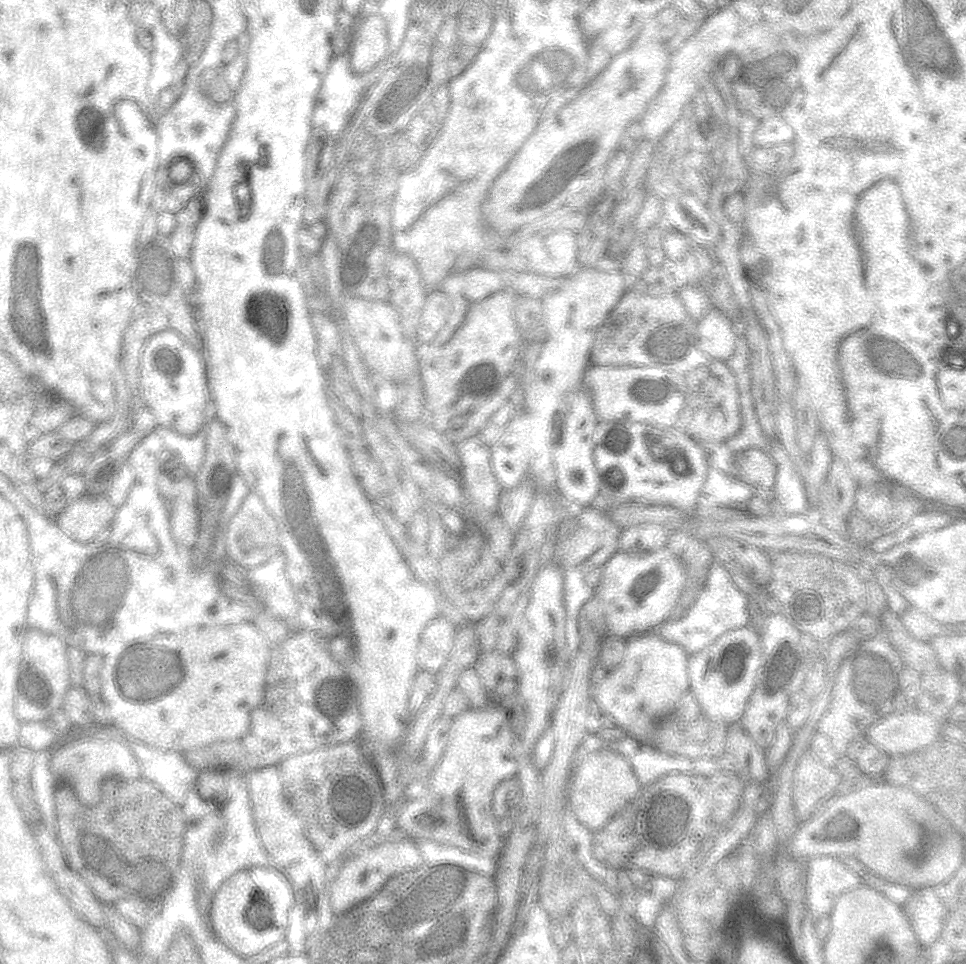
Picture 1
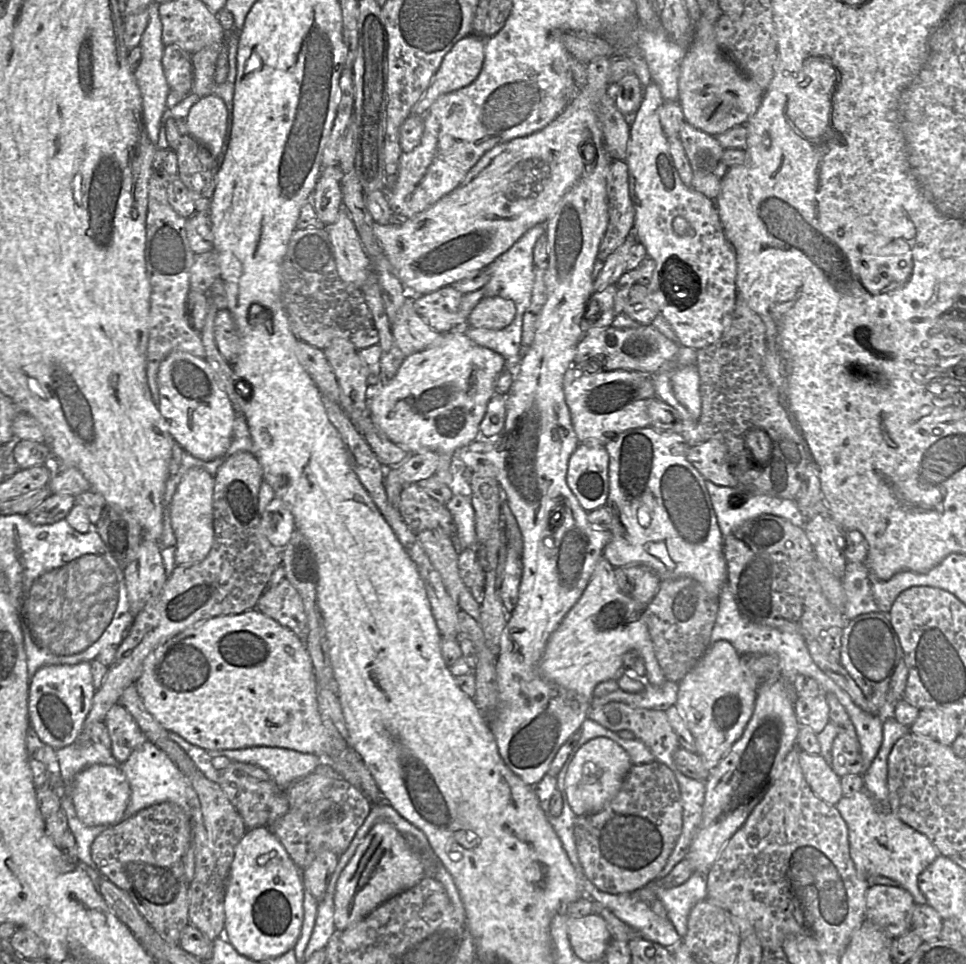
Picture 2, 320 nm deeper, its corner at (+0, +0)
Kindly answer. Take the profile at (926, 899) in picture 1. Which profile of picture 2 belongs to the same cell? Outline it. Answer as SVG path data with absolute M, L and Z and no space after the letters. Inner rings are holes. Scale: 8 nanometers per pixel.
M871 885L866 892L866 918L893 939L911 929L915 905L902 887Z

